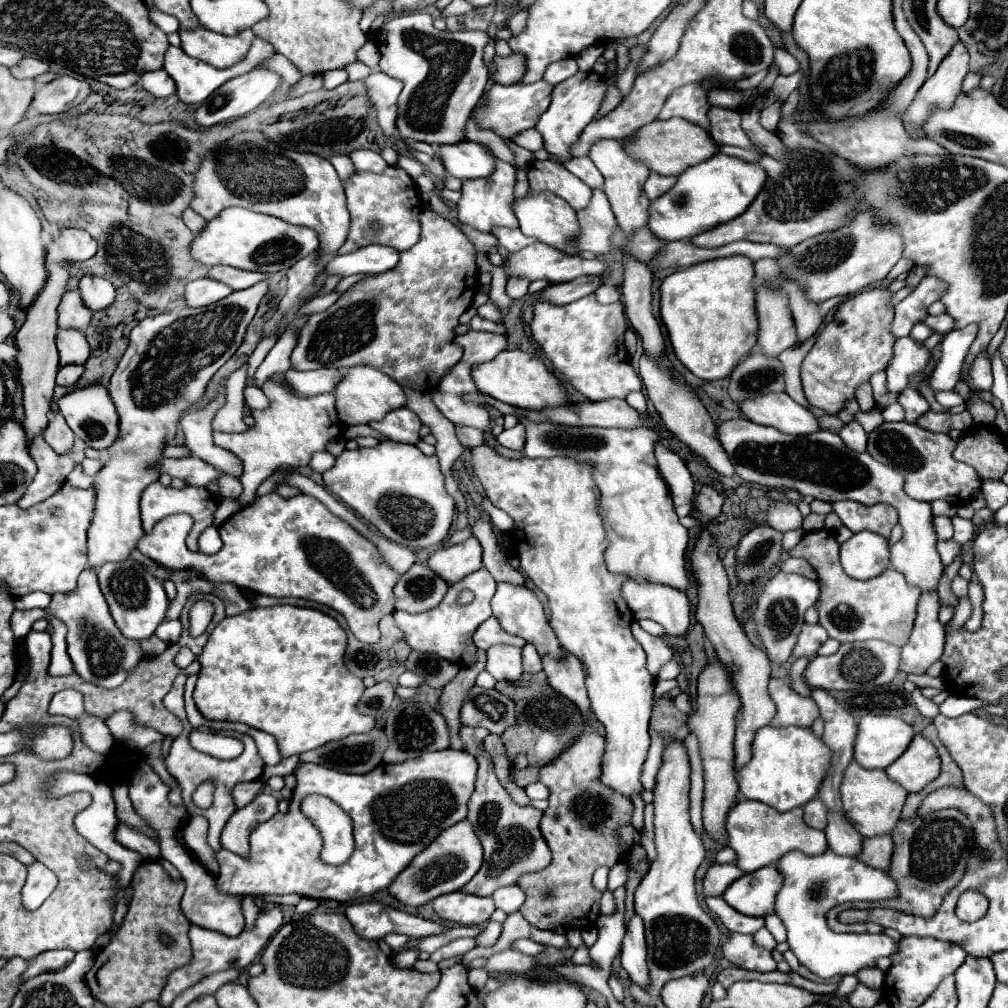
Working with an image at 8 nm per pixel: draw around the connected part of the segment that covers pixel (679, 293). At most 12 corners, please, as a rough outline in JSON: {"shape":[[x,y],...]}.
{"shape":[[754,264],[678,270],[660,286],[676,358],[720,380],[758,342]]}

